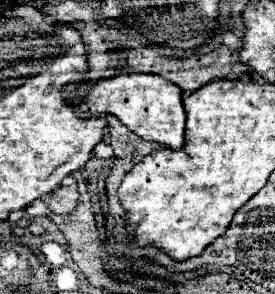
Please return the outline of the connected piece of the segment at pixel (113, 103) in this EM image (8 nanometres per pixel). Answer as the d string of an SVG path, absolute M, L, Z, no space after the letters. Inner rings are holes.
M128 72L114 78L102 78L80 100L78 108L82 110L82 106L92 114L116 116L130 132L138 134L144 140L160 142L162 146L168 146L172 150L180 150L184 144L186 112L182 108L182 90L162 76Z

